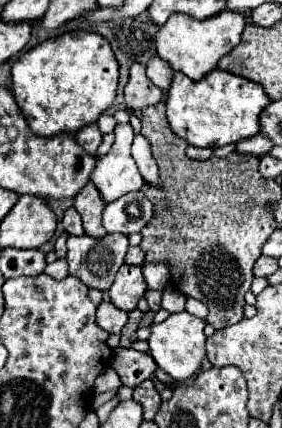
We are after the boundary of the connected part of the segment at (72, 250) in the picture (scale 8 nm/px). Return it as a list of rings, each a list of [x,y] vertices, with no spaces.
[[[110,233],[100,239],[88,235],[70,237],[66,257],[70,263],[70,275],[78,277],[92,289],[106,291],[122,267],[126,251],[128,235],[124,233]]]

